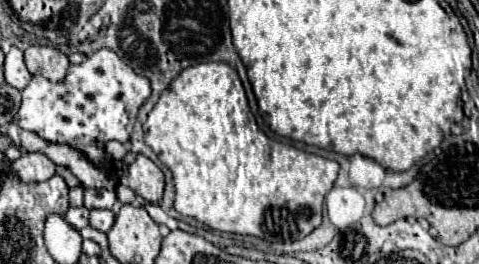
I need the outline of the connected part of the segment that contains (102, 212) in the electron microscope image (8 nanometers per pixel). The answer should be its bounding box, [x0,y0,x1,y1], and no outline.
[89,209,115,233]

